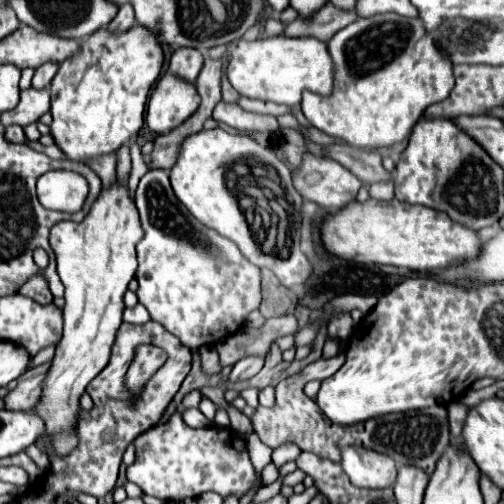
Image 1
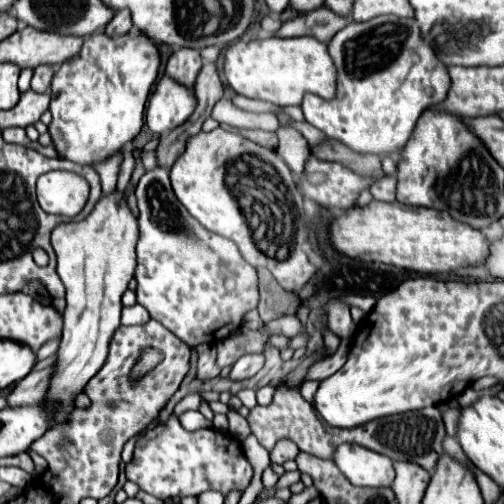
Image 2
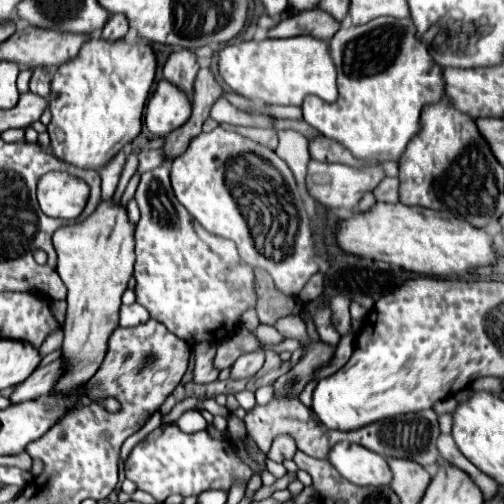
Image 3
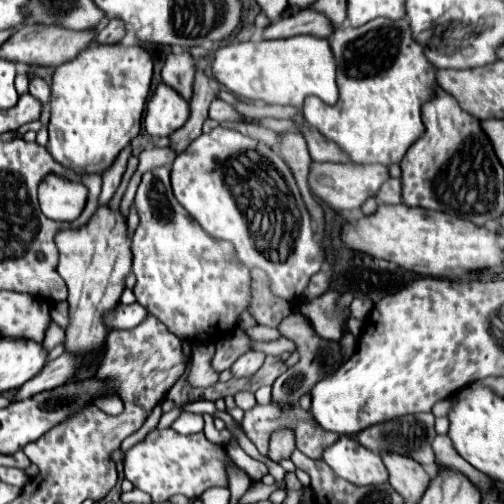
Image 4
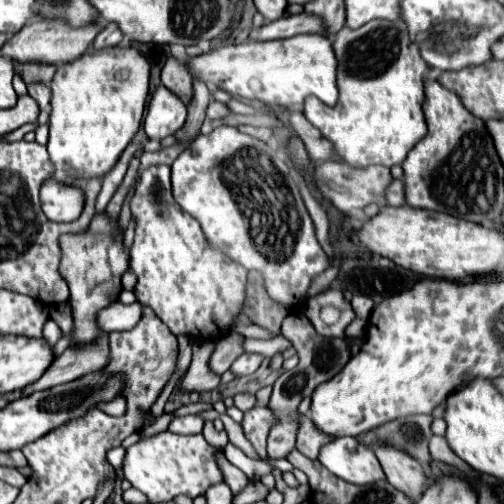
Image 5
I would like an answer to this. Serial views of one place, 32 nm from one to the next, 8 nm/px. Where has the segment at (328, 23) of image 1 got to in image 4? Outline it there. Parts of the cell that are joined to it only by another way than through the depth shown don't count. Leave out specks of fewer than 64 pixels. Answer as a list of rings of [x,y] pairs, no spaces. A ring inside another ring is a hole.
[[[300,10],[298,14],[280,18],[278,22],[272,22],[264,30],[264,38],[292,38],[298,34],[312,34],[318,38],[330,38],[332,36],[332,24],[320,16],[320,12],[312,10]]]

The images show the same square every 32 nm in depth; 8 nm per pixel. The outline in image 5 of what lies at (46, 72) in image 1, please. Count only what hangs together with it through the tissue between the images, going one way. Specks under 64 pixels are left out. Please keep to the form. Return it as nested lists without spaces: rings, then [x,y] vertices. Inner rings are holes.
[[[30,84],[28,94],[40,104],[40,110],[46,110],[50,106],[50,86],[48,84]]]

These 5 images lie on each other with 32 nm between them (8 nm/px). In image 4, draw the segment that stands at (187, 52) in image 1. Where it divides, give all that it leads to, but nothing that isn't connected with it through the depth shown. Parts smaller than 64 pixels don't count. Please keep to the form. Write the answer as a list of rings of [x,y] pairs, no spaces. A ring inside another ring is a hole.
[[[190,52],[170,54],[162,68],[162,80],[176,92],[180,92],[186,100],[192,98],[194,74],[196,74],[196,60],[192,58]]]

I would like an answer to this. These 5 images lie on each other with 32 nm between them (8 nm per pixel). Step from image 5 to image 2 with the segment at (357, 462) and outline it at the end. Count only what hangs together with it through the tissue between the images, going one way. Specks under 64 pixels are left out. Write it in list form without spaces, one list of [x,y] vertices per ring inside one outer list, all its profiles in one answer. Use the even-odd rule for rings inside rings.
[[[356,444],[338,446],[334,462],[354,486],[390,486],[396,476],[388,456]]]

